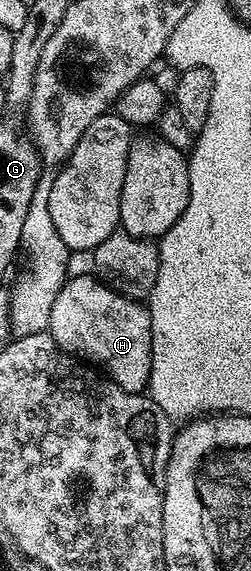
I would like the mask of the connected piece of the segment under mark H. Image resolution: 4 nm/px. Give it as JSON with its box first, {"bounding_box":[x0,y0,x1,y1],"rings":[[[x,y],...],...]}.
{"bounding_box":[47,273,152,395],"rings":[[[88,273],[77,279],[69,278],[58,297],[54,297],[54,310],[50,312],[47,334],[52,336],[52,340],[66,354],[74,355],[97,368],[104,367],[100,368],[103,374],[122,389],[138,395],[147,388],[152,368],[152,326],[148,308],[143,302],[128,299],[116,291],[111,291],[105,283]]]}

